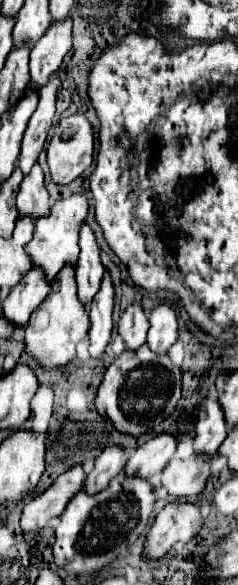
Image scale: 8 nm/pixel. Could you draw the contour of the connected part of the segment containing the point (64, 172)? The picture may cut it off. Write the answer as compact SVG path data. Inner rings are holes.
M78 111L62 119L48 145L48 165L54 183L66 185L82 175L92 165L92 153L94 129L86 115Z

